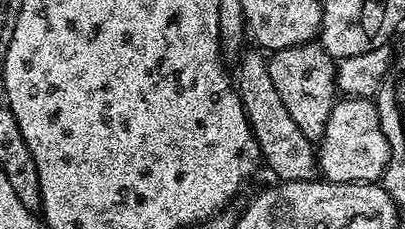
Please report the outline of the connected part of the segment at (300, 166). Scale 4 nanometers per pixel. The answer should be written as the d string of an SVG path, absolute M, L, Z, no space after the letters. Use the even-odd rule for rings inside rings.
M257 49L249 50L237 59L236 89L262 153L261 161L265 169L267 166L275 174L275 179L284 182L311 181L319 173L315 143L310 142L304 132L300 132L299 126L288 113L288 108L284 108L284 103L280 101L280 95L272 84L272 76L268 76L266 58Z

